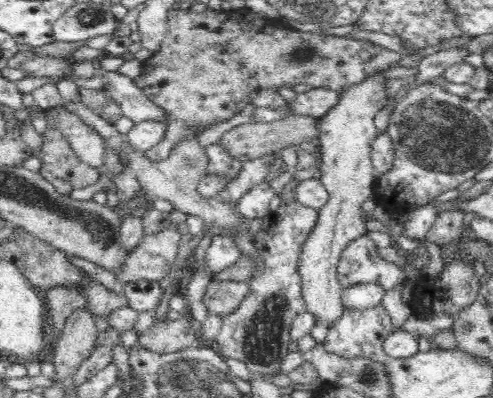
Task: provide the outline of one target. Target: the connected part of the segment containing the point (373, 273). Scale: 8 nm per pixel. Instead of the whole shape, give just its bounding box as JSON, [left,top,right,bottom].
[336,235,405,291]

